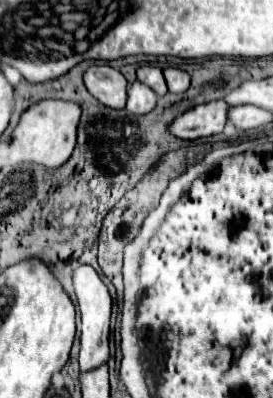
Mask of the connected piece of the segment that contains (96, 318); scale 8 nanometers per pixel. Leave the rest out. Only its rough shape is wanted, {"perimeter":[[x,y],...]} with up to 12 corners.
{"perimeter":[[91,266],[73,272],[83,316],[79,366],[109,360],[111,294]]}

